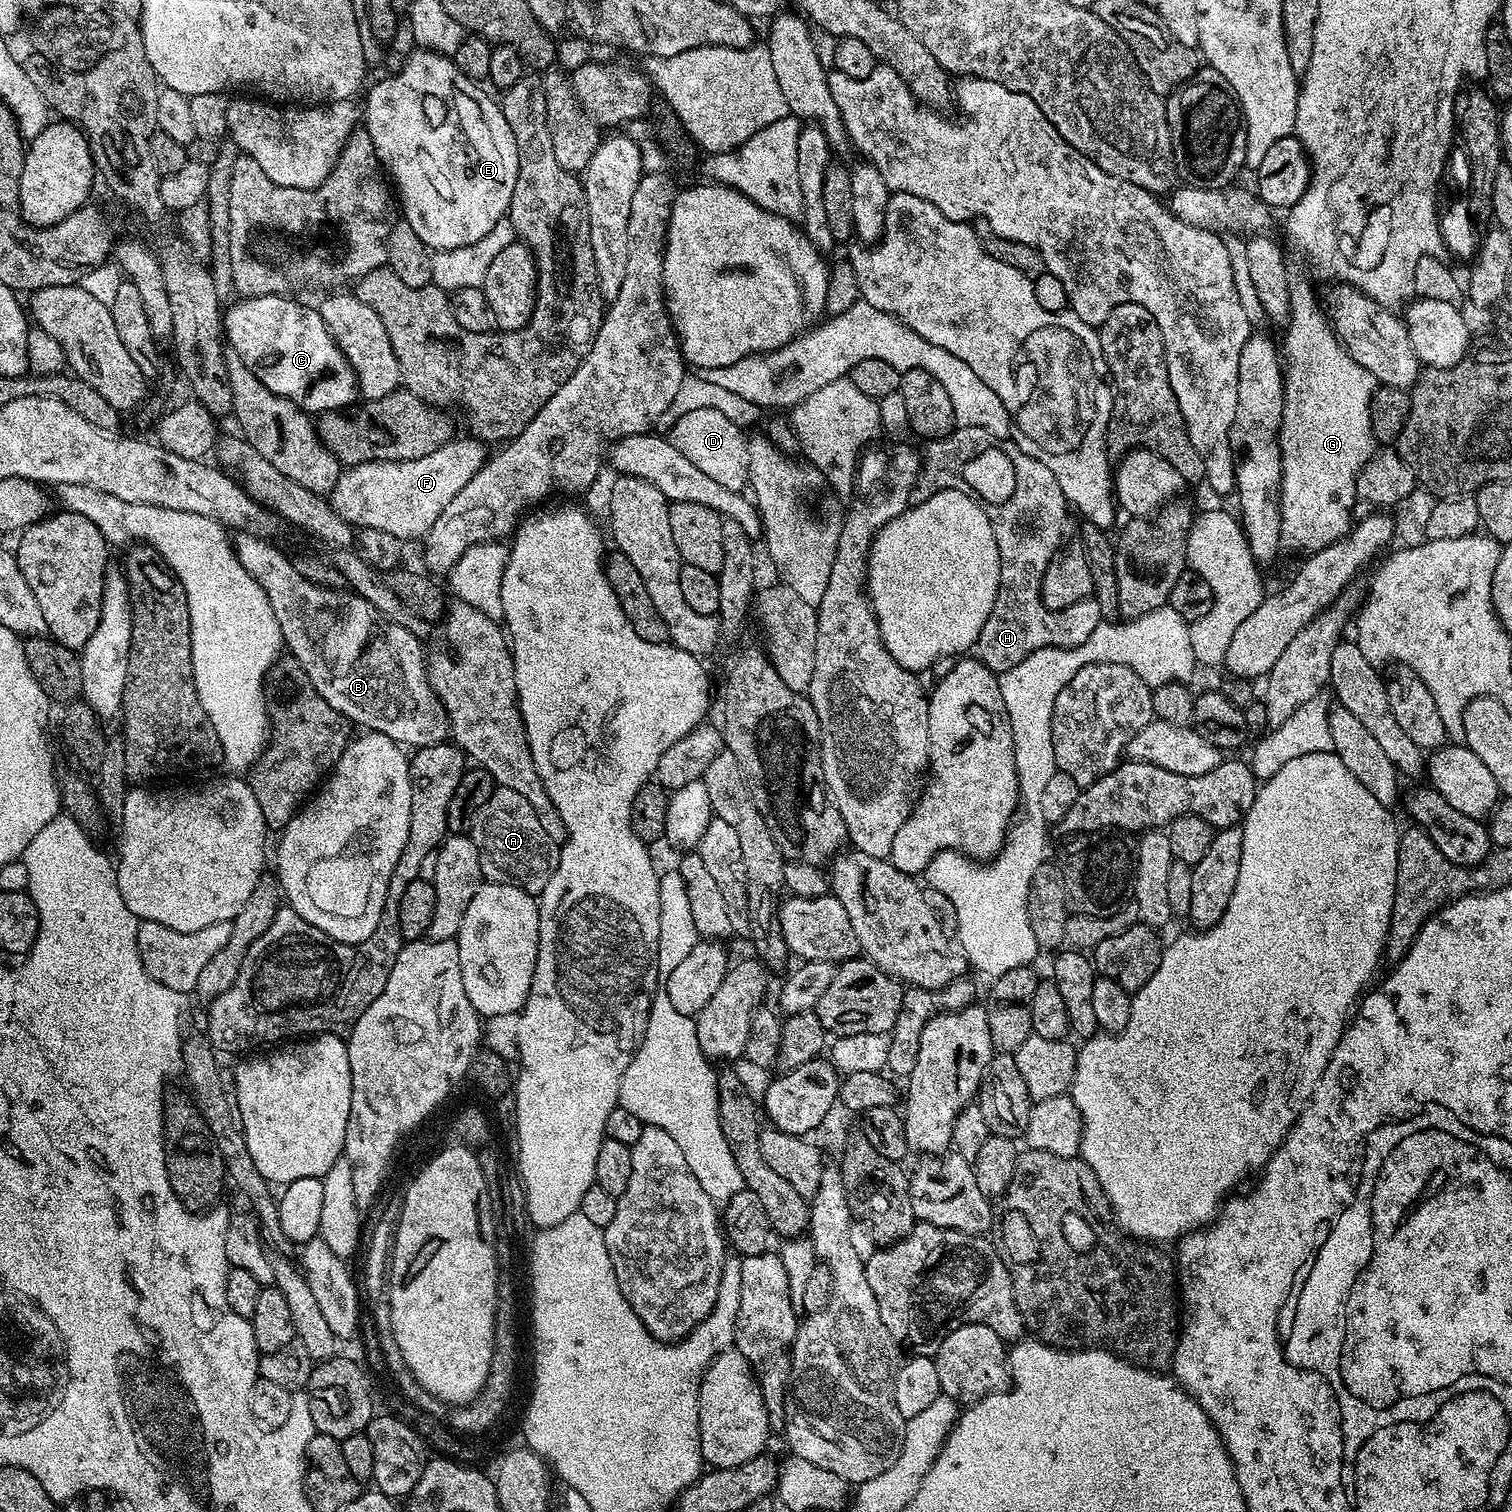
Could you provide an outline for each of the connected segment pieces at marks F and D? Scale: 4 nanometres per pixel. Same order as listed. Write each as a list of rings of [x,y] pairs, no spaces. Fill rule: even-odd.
[[[453,438],[433,453],[413,460],[372,460],[341,471],[330,493],[332,511],[357,529],[384,530],[403,542],[411,536],[423,537],[450,498],[486,463],[485,445],[475,438],[467,439]]]
[[[700,408],[700,410],[683,411],[680,419],[672,425],[668,438],[692,464],[695,464],[699,470],[703,470],[708,477],[732,492],[741,493],[748,484],[749,476],[748,440],[744,434],[745,431],[720,410]]]

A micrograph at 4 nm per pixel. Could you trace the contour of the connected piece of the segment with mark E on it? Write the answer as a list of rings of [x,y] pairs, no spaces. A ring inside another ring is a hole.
[[[416,50],[412,52],[397,73],[385,75],[384,78],[385,80],[378,81],[368,92],[366,131],[368,137],[374,142],[374,150],[378,154],[385,173],[394,185],[395,195],[396,192],[400,195],[400,204],[404,207],[402,219],[410,222],[410,226],[414,226],[414,234],[418,234],[418,238],[422,238],[422,242],[430,250],[470,246],[478,242],[478,238],[486,238],[486,234],[494,230],[496,223],[507,217],[510,198],[514,194],[514,182],[518,178],[518,146],[514,142],[514,134],[510,134],[510,126],[506,126],[506,118],[499,103],[495,99],[492,101],[480,89],[483,87],[477,81],[466,78],[466,74],[459,72],[447,55],[440,55],[436,51]]]

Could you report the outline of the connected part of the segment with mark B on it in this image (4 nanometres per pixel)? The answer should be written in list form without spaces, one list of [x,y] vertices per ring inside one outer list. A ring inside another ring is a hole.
[[[241,532],[235,537],[234,547],[236,557],[242,567],[244,567],[250,575],[262,586],[266,594],[270,606],[274,610],[274,614],[278,618],[278,626],[280,627],[280,635],[283,643],[294,657],[297,664],[304,667],[304,672],[308,675],[308,681],[318,690],[318,694],[322,694],[322,698],[326,698],[326,702],[330,702],[330,706],[334,706],[347,720],[353,725],[361,724],[361,729],[381,732],[386,734],[392,740],[401,746],[409,746],[413,749],[425,748],[431,744],[442,744],[449,739],[450,729],[448,727],[448,712],[444,709],[443,704],[436,696],[436,691],[430,686],[428,681],[428,669],[426,667],[426,652],[424,656],[424,648],[421,637],[410,634],[410,630],[406,630],[402,626],[398,626],[392,620],[387,620],[378,610],[374,610],[374,606],[370,606],[370,602],[366,602],[366,598],[356,595],[351,590],[337,590],[335,588],[322,588],[320,585],[307,580],[295,569],[291,559],[284,560],[284,556],[278,549],[272,545],[263,536],[251,536],[246,532]]]

